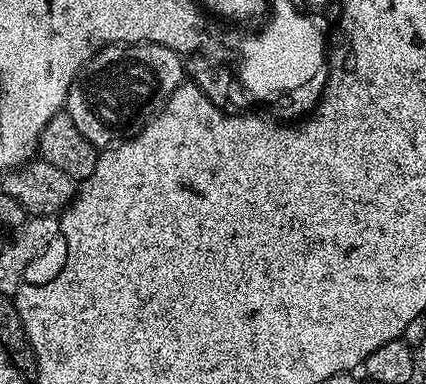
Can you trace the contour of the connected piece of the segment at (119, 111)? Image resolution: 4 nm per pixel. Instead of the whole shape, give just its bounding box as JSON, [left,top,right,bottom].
[65,42,184,148]

